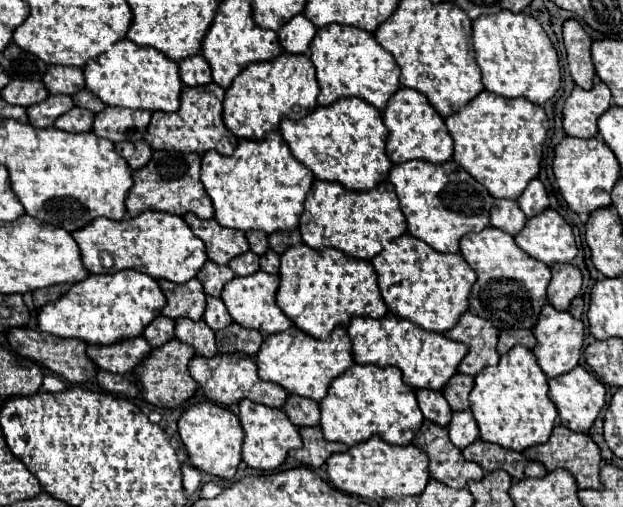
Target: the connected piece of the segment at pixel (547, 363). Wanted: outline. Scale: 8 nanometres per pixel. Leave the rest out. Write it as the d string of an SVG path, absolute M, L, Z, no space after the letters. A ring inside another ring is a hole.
M546 303L532 331L536 337L536 347L532 349L532 353L536 355L538 365L544 369L546 377L562 375L578 365L582 345L584 345L584 323L580 319L574 319L568 311L558 311L550 303Z

